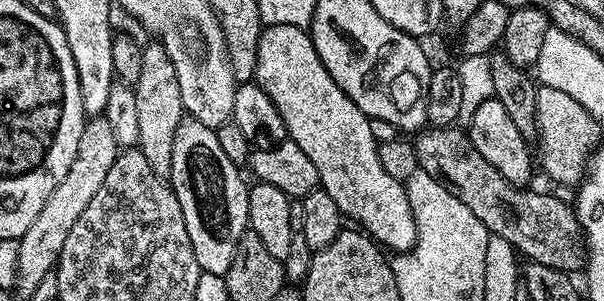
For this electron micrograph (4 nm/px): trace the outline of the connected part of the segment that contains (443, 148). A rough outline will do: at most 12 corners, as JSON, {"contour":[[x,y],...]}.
{"contour":[[457,129],[416,135],[419,169],[524,259],[568,274],[576,209],[509,184]]}

